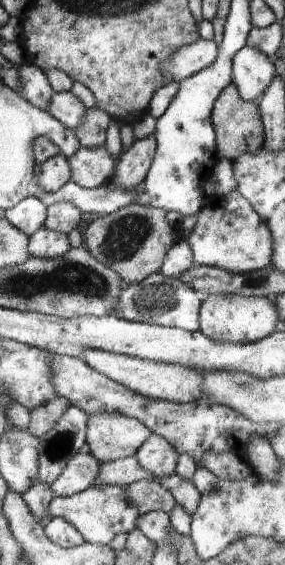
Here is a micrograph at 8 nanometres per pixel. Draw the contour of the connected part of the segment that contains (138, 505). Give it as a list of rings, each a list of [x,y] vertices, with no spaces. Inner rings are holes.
[[[136,480],[124,489],[124,495],[128,501],[132,501],[132,507],[138,511],[138,515],[153,511],[162,511],[169,515],[175,501],[168,489],[164,489],[157,481]]]

